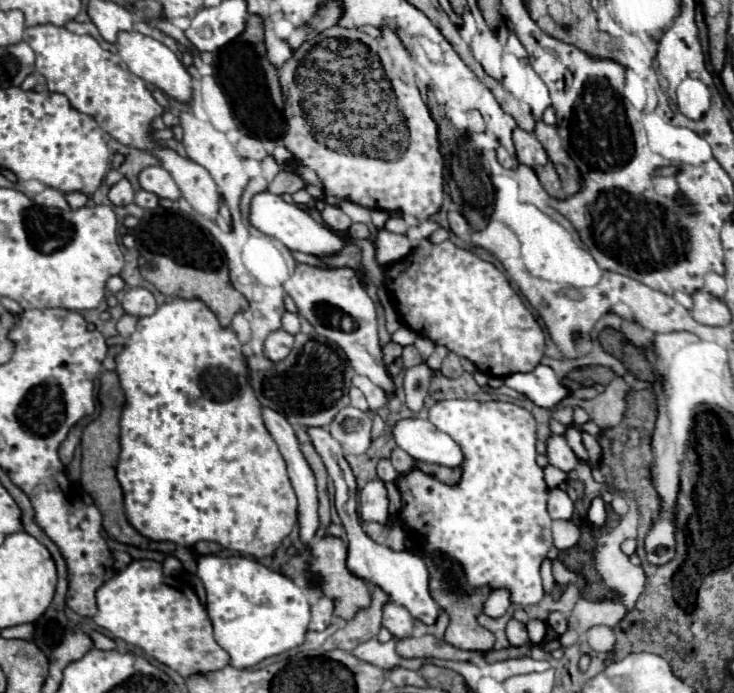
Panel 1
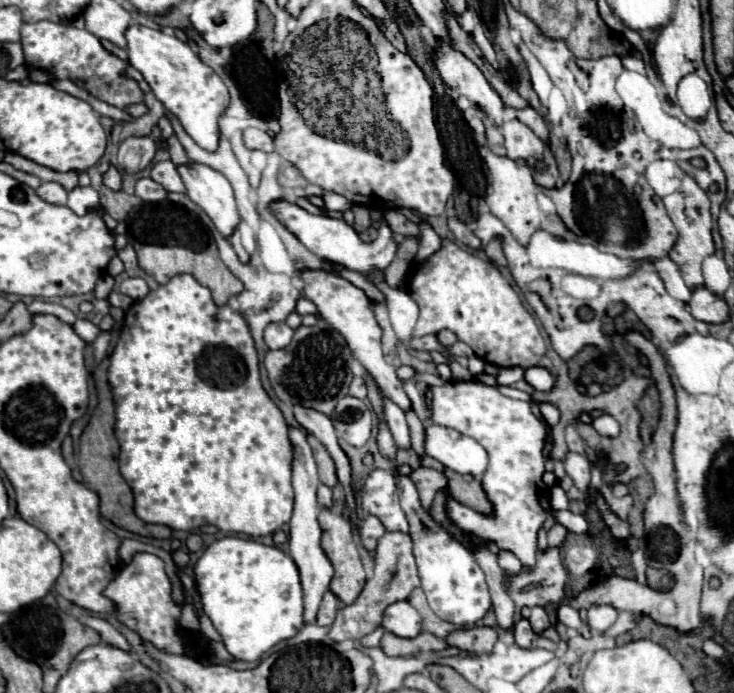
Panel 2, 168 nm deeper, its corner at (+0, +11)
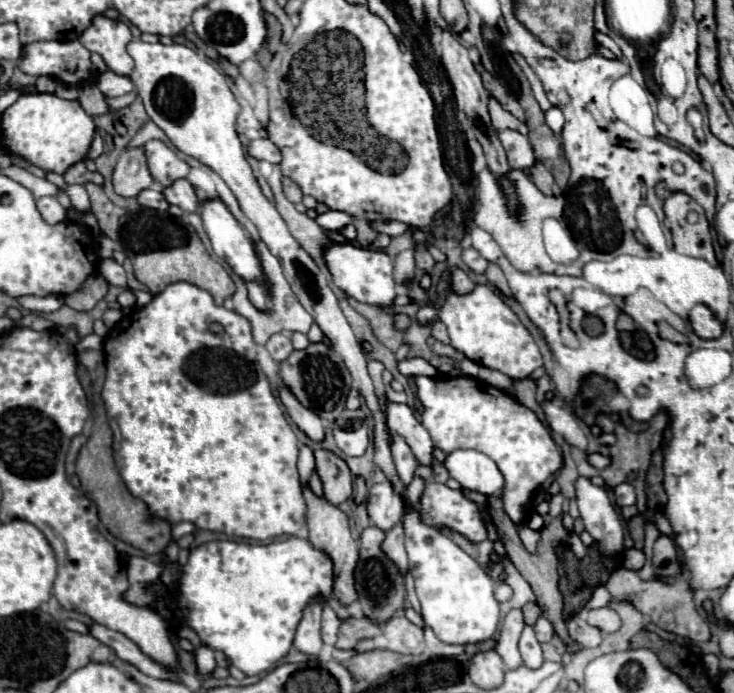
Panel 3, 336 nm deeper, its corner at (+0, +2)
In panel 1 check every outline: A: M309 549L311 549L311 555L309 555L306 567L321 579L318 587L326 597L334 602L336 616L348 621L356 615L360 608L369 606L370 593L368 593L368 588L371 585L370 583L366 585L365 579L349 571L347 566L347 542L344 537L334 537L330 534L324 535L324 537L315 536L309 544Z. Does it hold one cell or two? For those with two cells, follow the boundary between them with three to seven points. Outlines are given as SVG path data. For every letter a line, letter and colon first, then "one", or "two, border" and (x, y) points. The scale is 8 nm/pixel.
A: one

